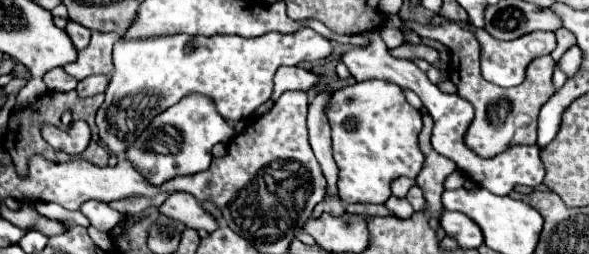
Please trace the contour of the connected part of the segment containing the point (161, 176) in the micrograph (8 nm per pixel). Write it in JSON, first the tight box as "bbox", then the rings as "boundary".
{"bbox":[125,94,235,186],"boundary":[[[189,94],[179,104],[167,108],[145,128],[143,134],[127,148],[125,158],[141,172],[149,184],[161,186],[177,176],[189,176],[205,172],[213,160],[211,148],[219,142],[229,142],[235,130],[219,116],[213,102],[201,94]]]}

